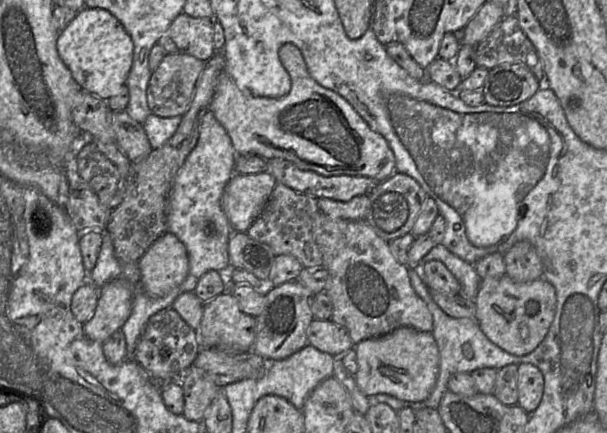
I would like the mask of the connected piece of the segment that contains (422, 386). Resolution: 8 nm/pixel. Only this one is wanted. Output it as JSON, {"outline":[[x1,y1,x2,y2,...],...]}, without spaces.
{"outline":[[401,326,388,334,360,341,355,345,357,373,354,375,359,389,367,397,387,394,399,400,420,402,432,393,439,373,439,350,431,332,419,331,408,326]]}

